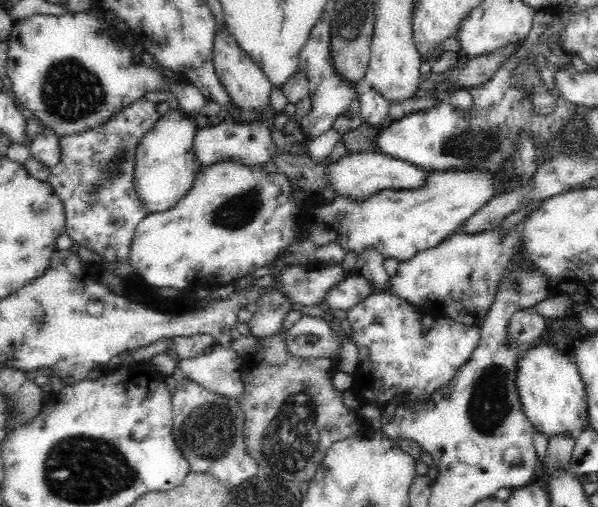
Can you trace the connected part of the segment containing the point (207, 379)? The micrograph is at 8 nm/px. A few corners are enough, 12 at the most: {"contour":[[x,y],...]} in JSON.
{"contour":[[236,351],[179,359],[186,378],[226,399],[244,392]]}

